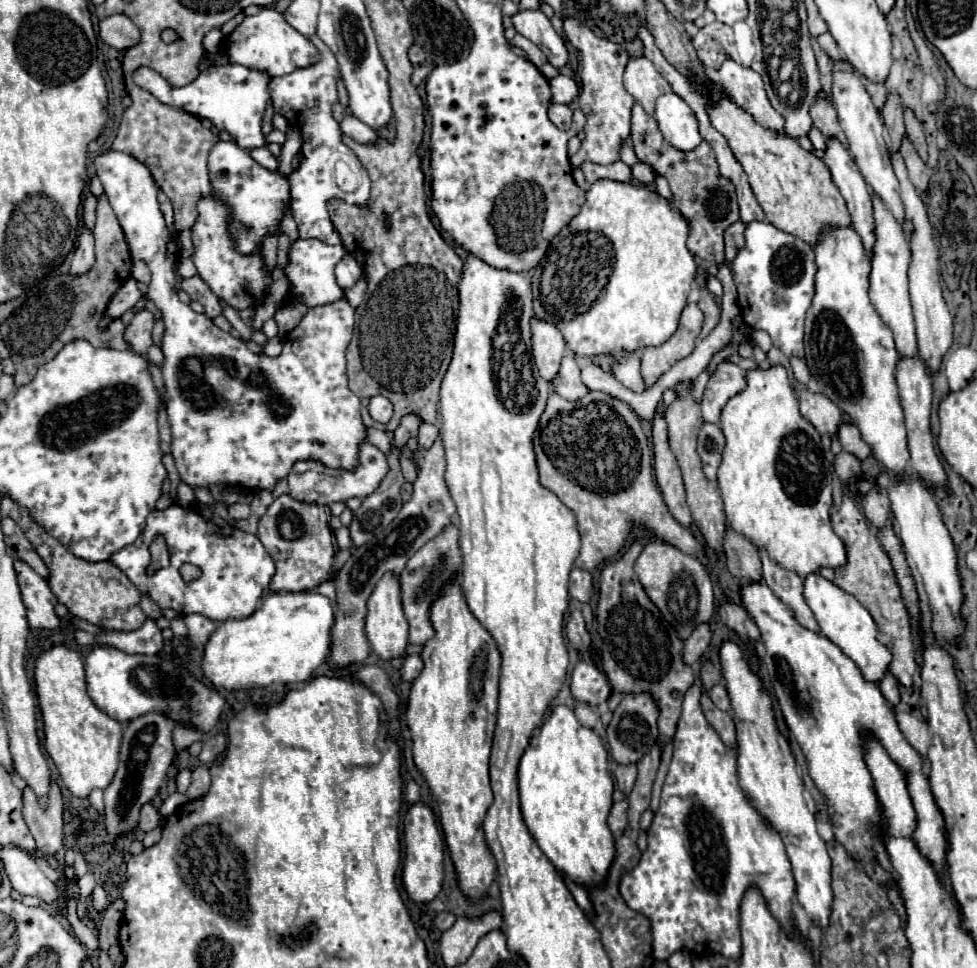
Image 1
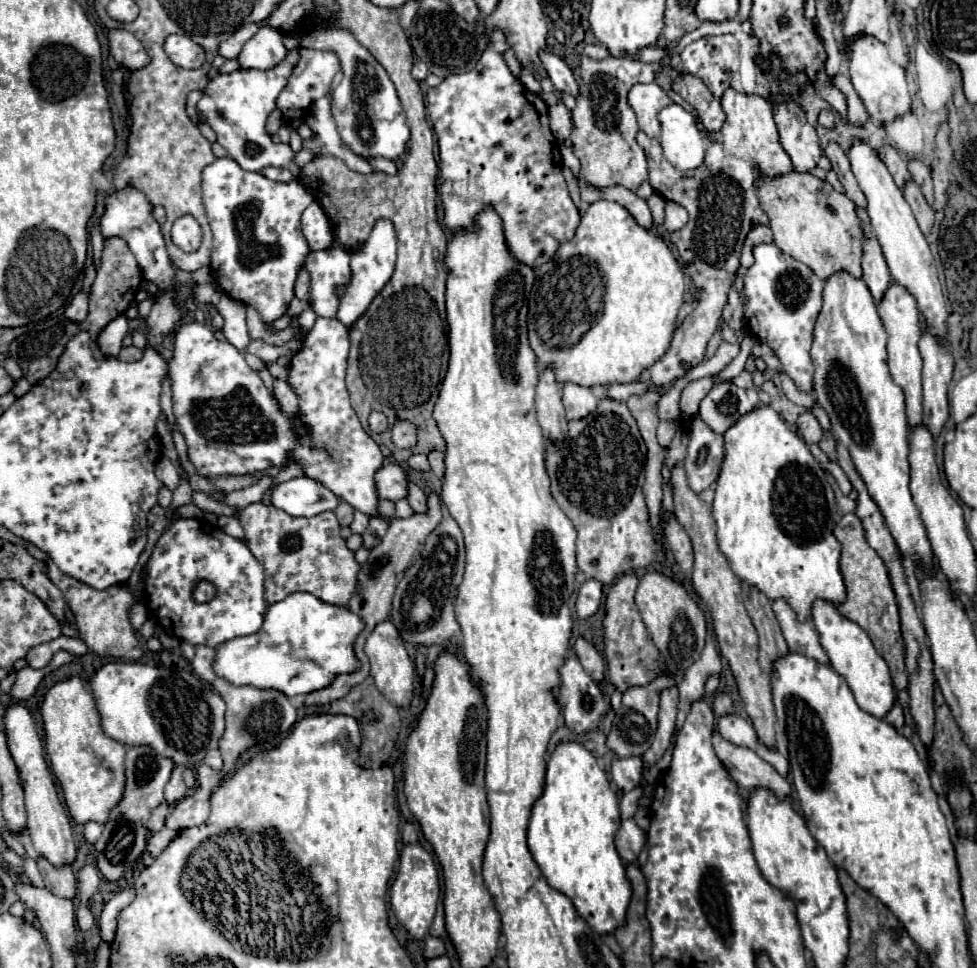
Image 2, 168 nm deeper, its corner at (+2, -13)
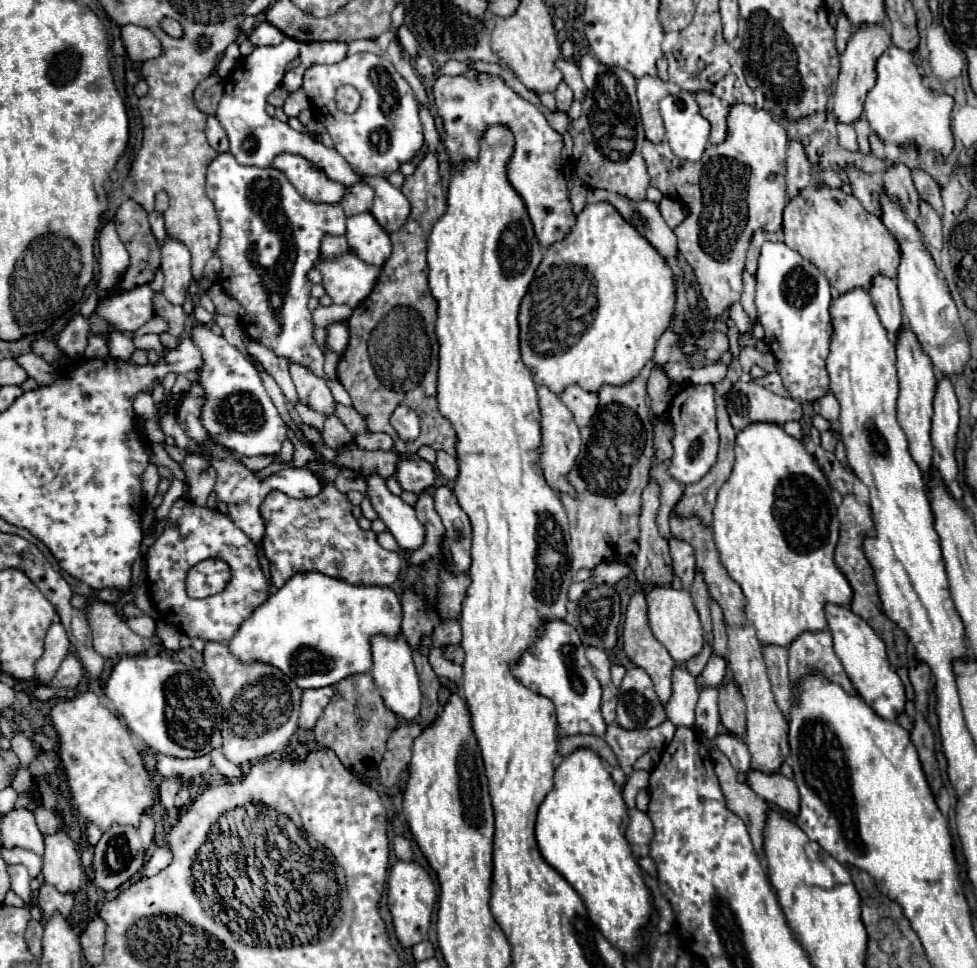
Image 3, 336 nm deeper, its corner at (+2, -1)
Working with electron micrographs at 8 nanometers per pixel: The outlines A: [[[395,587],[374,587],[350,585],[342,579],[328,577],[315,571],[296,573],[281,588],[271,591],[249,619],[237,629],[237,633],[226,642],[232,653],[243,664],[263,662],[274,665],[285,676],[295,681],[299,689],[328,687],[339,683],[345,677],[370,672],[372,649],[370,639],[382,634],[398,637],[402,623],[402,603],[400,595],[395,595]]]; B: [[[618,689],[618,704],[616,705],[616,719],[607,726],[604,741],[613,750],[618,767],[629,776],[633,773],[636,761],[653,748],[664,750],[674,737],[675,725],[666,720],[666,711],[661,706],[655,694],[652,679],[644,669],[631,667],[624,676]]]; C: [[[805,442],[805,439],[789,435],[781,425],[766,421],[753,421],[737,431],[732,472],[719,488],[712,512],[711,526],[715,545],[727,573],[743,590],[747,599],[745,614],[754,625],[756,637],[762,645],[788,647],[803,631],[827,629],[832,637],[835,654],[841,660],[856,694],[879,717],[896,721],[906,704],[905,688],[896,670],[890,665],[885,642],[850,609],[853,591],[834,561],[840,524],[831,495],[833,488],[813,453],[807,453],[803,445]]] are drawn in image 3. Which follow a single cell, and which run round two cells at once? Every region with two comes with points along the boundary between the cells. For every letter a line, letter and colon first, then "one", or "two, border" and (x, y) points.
A: one
B: two, border (665, 720), (654, 727), (632, 729), (622, 728), (613, 722)
C: two, border (849, 606), (828, 602), (823, 607), (827, 628)

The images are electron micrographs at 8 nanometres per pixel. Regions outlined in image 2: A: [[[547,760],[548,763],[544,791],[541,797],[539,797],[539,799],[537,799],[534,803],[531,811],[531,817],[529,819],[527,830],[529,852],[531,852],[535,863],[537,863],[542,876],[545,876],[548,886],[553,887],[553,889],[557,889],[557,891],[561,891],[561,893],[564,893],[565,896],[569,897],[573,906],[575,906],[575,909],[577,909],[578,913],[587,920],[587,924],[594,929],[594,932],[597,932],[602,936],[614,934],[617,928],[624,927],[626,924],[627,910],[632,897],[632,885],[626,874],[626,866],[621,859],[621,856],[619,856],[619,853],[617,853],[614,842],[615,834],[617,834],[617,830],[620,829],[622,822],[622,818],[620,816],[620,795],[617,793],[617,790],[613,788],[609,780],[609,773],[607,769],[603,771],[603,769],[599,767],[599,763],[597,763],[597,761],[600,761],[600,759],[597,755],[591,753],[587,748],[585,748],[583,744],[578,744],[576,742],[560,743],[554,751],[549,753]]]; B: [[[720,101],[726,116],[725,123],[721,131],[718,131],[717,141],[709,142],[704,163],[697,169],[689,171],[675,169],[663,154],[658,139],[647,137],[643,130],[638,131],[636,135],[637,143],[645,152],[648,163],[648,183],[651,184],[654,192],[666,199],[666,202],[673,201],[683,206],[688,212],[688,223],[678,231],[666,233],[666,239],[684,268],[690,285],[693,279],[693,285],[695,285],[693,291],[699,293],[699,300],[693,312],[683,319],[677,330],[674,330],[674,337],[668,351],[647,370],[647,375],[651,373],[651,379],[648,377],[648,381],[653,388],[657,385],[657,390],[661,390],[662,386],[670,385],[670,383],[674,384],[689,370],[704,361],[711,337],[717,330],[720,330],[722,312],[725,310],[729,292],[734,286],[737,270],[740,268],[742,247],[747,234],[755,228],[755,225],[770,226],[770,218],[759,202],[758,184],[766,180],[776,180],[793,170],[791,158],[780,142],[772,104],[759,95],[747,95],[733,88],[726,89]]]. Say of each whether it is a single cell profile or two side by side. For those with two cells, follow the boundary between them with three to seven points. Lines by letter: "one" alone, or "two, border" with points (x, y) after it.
A: one
B: one

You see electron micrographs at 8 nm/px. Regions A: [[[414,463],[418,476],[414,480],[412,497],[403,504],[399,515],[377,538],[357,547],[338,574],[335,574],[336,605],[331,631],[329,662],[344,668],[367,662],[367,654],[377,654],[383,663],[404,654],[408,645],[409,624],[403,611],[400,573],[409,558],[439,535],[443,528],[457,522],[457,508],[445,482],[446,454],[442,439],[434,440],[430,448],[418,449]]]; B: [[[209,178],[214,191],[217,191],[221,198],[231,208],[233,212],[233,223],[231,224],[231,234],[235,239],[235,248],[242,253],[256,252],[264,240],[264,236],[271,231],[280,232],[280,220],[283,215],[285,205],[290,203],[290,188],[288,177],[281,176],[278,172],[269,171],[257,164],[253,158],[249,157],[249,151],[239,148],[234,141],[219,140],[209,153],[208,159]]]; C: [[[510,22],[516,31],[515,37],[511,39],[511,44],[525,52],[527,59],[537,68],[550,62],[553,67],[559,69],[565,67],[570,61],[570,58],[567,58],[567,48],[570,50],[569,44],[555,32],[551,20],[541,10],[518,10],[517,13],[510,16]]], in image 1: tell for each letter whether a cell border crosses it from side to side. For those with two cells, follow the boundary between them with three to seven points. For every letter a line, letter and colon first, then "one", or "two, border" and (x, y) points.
A: two, border (399, 575), (393, 571), (387, 571), (375, 583), (366, 599), (364, 632), (371, 653)
B: one
C: two, border (516, 33), (520, 33), (530, 39), (541, 50), (548, 61)

